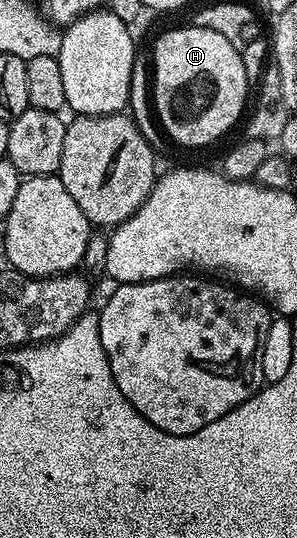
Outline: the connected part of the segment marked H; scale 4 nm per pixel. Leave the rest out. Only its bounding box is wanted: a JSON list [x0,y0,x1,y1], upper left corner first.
[155,28,249,148]

